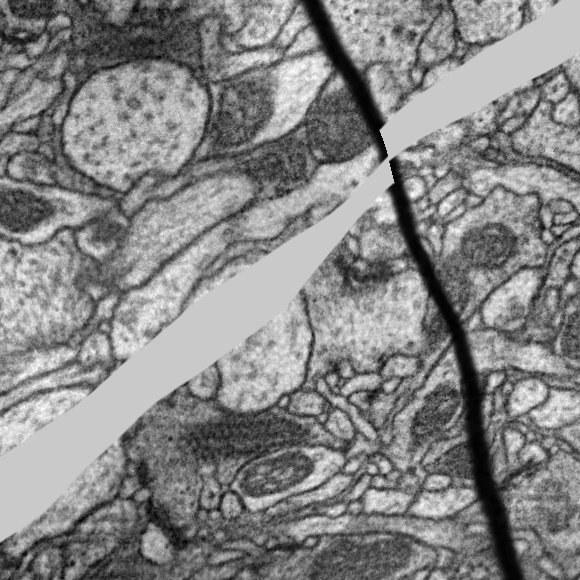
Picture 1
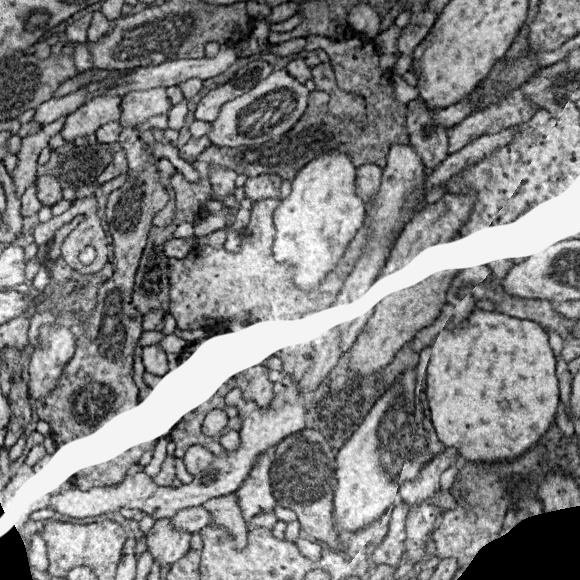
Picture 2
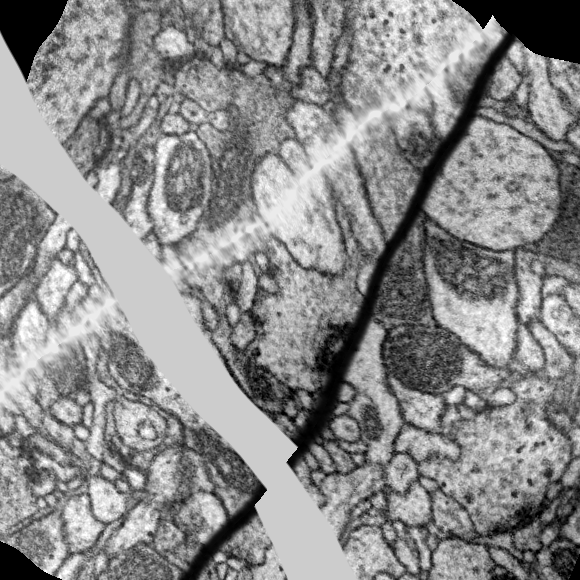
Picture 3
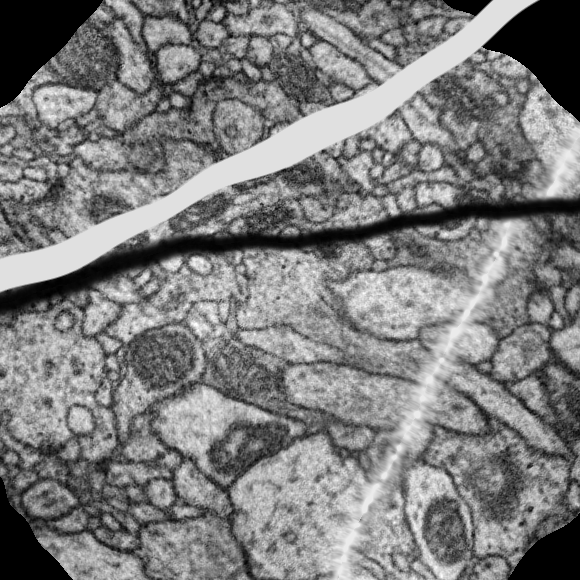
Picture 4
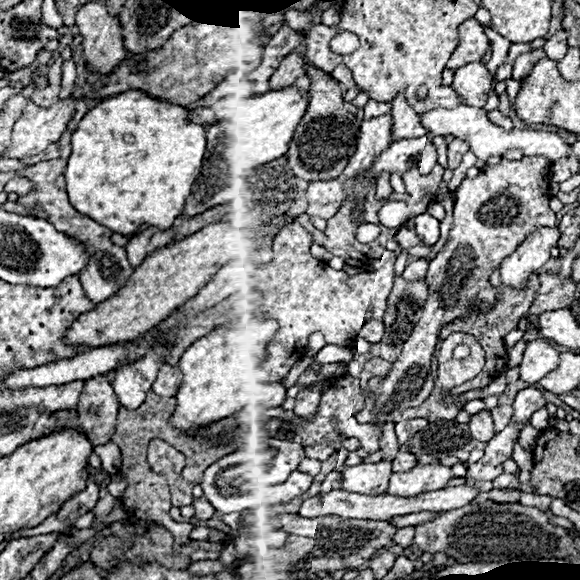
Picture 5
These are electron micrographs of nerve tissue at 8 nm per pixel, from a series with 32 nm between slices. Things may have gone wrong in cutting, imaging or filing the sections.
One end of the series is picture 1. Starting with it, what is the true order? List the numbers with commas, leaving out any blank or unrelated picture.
1, 3, 2, 5, 4

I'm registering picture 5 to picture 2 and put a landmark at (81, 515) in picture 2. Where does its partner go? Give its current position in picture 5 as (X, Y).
(551, 133)

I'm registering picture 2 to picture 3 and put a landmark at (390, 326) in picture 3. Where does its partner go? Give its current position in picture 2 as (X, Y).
(310, 427)

